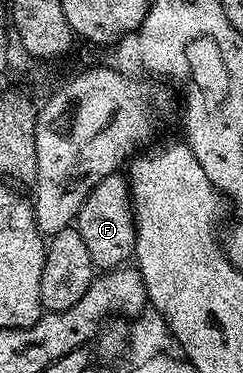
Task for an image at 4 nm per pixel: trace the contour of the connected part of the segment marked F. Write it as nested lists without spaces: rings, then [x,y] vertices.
[[[123,173],[106,176],[97,184],[81,206],[74,229],[82,236],[90,251],[90,260],[97,271],[107,272],[123,267],[136,253],[136,222],[132,218],[132,193]]]

